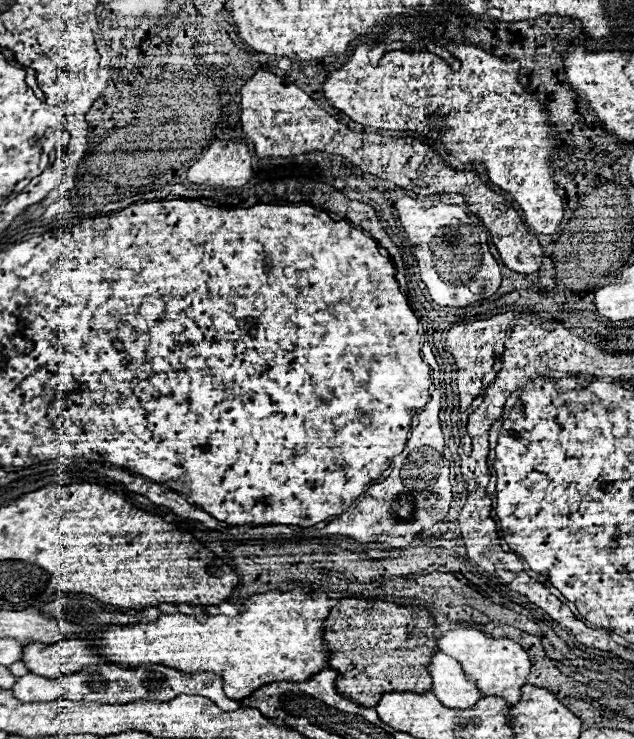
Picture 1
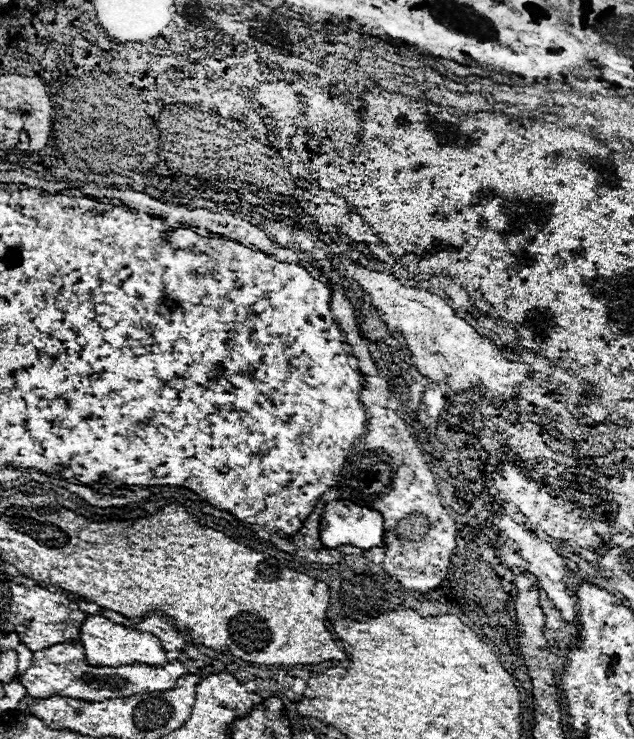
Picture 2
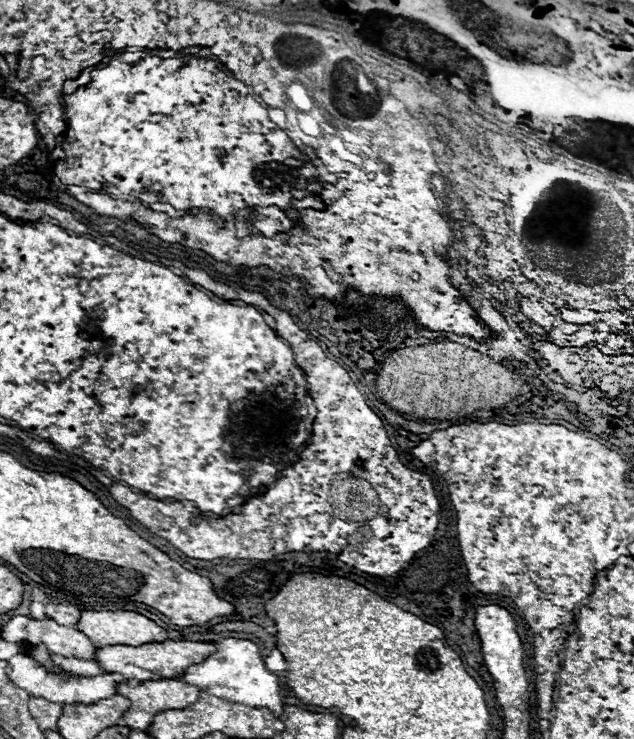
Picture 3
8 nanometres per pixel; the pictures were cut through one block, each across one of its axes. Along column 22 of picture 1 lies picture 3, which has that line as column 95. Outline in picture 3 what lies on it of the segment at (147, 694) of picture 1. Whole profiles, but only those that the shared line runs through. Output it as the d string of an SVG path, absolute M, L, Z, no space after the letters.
M16 654L8 660L8 678L18 686L24 688L30 696L34 698L46 698L50 702L80 702L80 704L92 704L98 700L106 700L110 696L116 694L116 686L120 684L116 680L114 674L102 674L102 676L70 676L70 678L62 678L58 674L50 674L46 672L34 658L30 658L28 654Z

